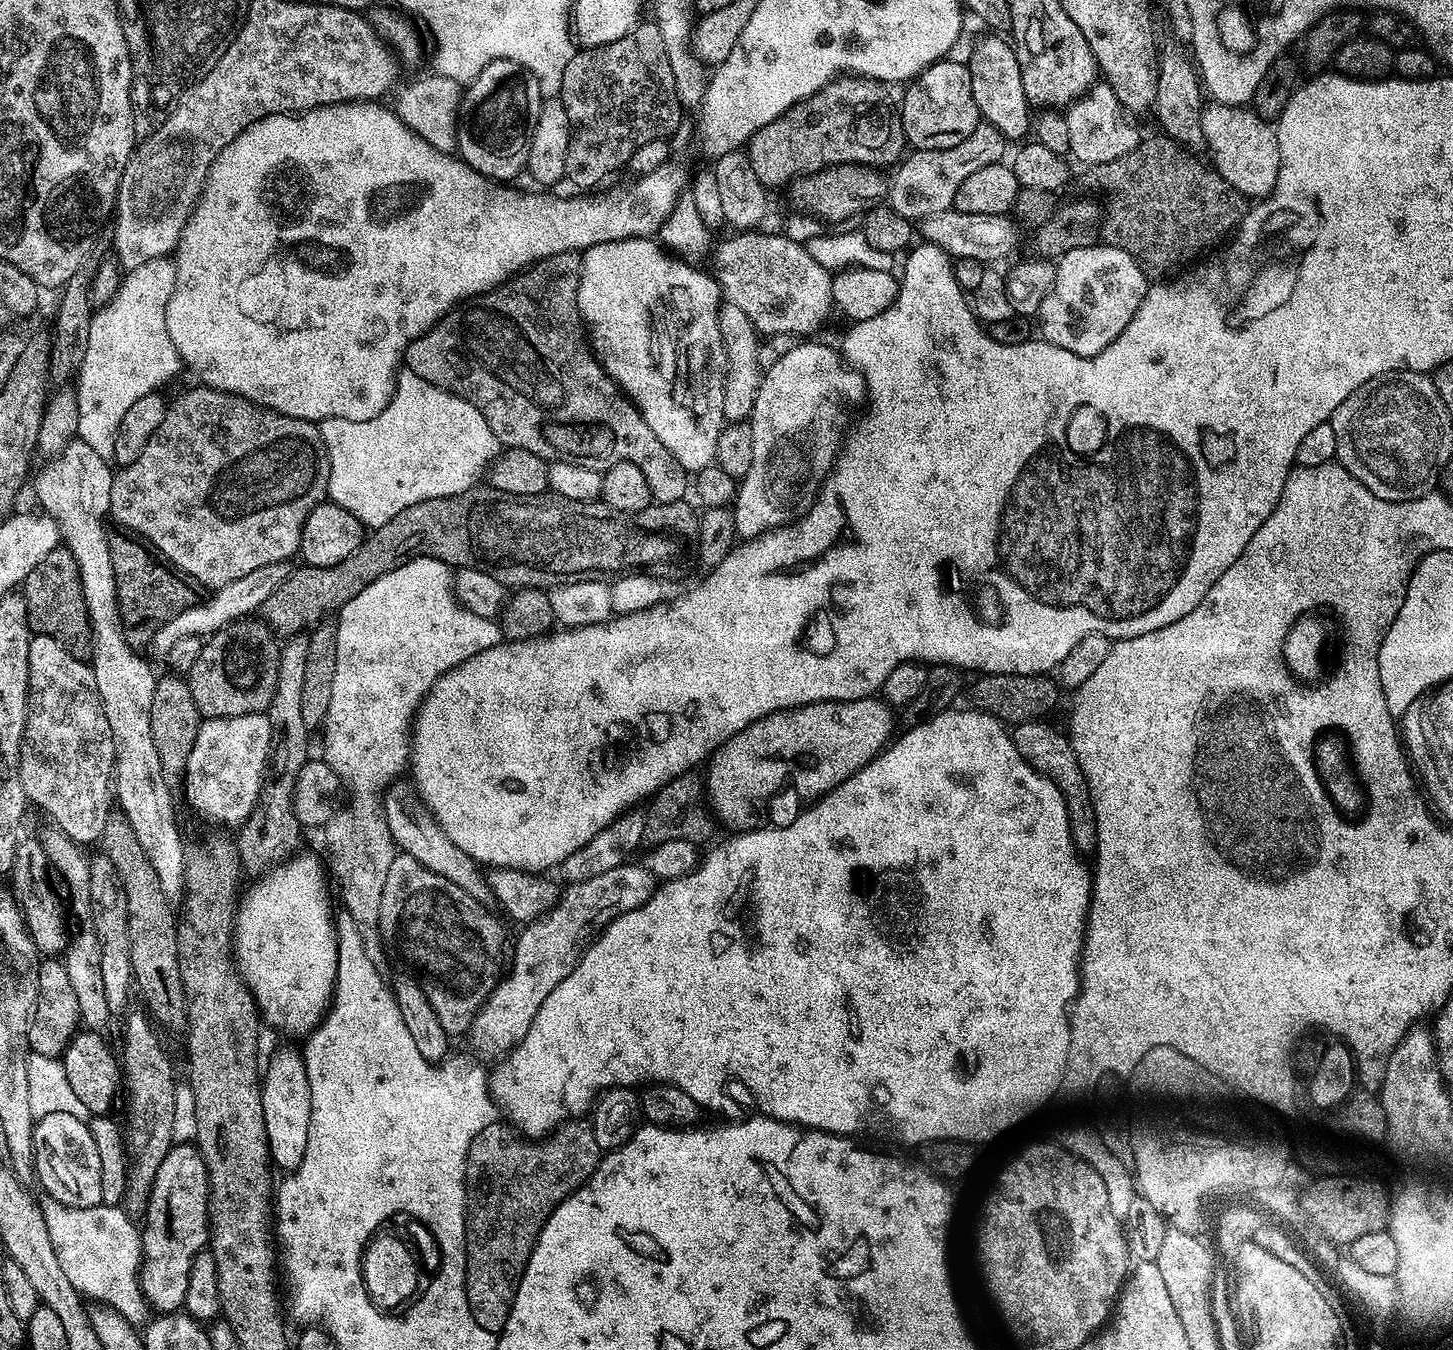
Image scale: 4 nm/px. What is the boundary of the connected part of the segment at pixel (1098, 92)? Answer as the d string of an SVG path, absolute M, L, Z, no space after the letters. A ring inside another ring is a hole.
M1103 82L1097 83L1088 95L1071 105L1066 117L1070 128L1071 155L1076 155L1084 166L1114 162L1133 152L1142 139L1141 133L1136 133L1135 126L1128 121L1131 119L1118 98L1114 98L1114 90L1110 90L1110 86Z

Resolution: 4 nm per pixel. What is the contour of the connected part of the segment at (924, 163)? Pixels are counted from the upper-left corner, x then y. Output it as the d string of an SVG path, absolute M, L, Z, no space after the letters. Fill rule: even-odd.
M981 122L974 132L957 146L938 150L911 151L897 167L895 178L891 179L888 191L888 204L898 214L913 222L928 217L930 214L947 212L952 208L954 194L966 178L977 170L999 163L1008 147L1003 133L994 125Z

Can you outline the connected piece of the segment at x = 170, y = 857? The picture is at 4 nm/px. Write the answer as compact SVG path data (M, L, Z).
M79 438L67 444L53 460L56 461L46 465L36 476L36 500L44 507L41 508L43 515L56 521L63 543L72 551L80 573L90 625L90 667L106 710L106 722L110 722L116 751L114 796L119 809L134 826L134 834L138 834L138 842L142 842L142 850L146 850L164 892L179 893L184 887L186 842L180 838L176 808L168 789L170 780L162 770L162 762L158 762L154 734L150 734L150 702L154 702L158 676L124 636L108 545L110 532L104 529L104 516L106 520L112 510L110 490L114 468L109 461L98 458L98 454Z

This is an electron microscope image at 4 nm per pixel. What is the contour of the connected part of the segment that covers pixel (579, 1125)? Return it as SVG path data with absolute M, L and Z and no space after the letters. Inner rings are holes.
M573 1118L543 1138L525 1138L504 1122L487 1124L485 1128L478 1130L478 1134L474 1134L468 1160L464 1164L467 1213L464 1249L468 1255L465 1290L469 1298L470 1313L474 1314L479 1326L497 1334L506 1326L506 1318L514 1306L522 1274L542 1226L567 1196L578 1191L594 1175L601 1159L602 1150L598 1146L598 1138L594 1138L591 1123L584 1118Z

